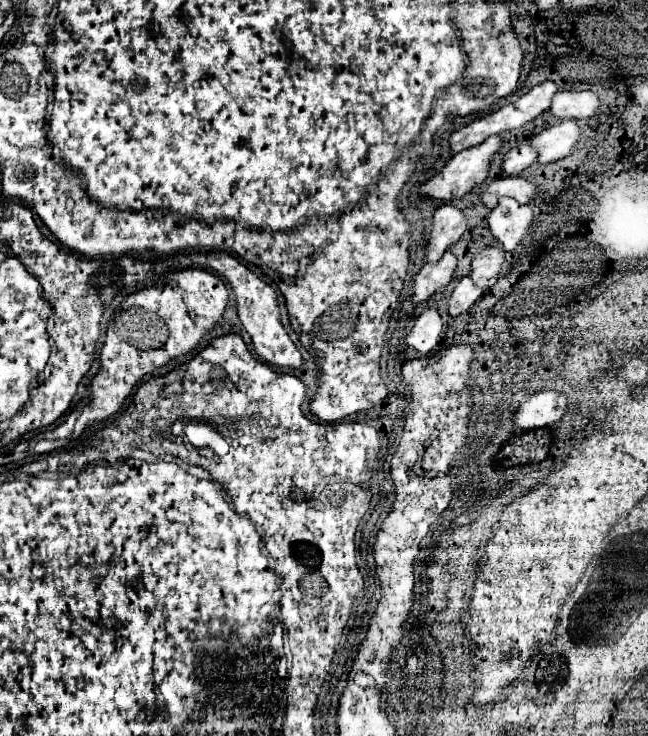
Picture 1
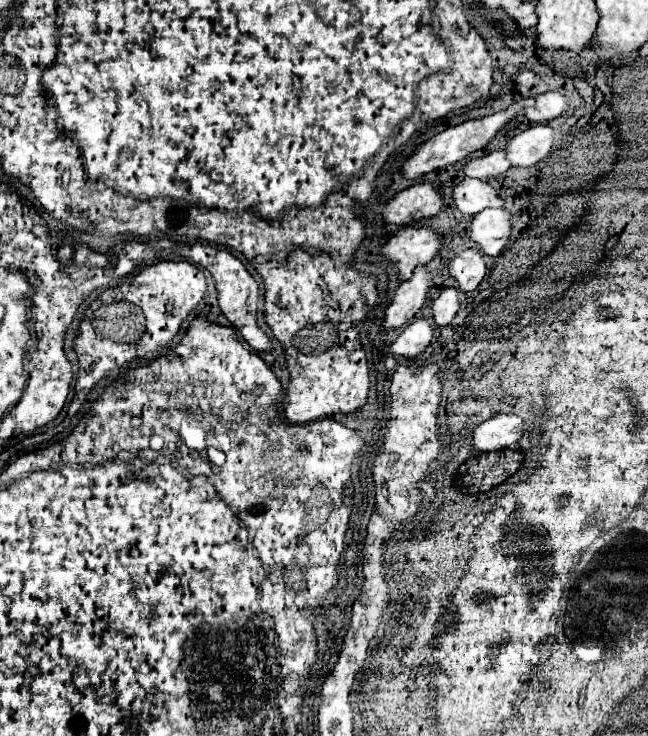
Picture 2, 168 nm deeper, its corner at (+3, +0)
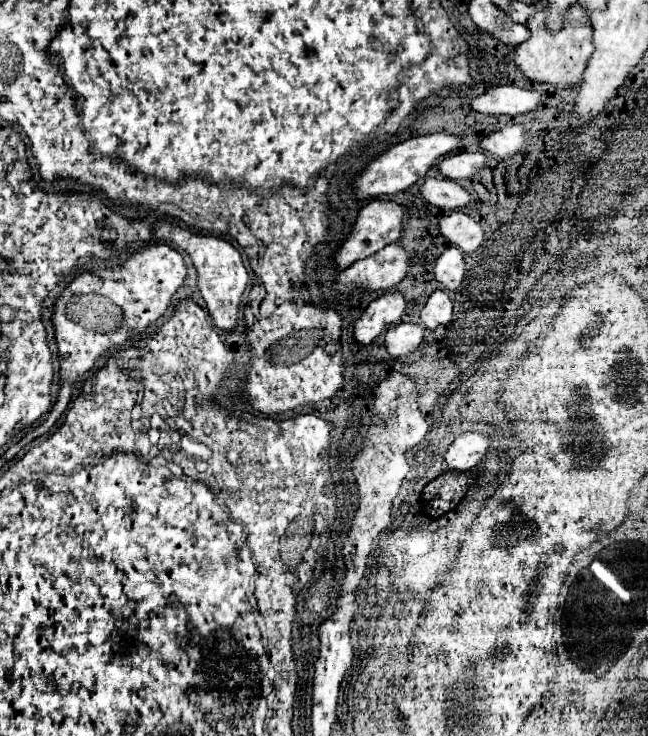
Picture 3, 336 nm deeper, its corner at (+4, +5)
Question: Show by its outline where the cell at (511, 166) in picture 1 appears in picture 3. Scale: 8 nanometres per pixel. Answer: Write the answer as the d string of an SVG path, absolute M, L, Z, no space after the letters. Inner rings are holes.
M461 151L461 153L455 153L455 155L449 155L445 157L437 169L443 177L447 179L465 179L473 173L477 173L483 165L485 165L487 157L483 153L469 153L469 151Z

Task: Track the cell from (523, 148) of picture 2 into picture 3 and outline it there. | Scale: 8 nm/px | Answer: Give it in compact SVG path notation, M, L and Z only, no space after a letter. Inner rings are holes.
M521 125L503 127L495 133L491 131L481 139L479 147L501 159L509 159L511 155L517 155L517 151L525 149L525 131Z

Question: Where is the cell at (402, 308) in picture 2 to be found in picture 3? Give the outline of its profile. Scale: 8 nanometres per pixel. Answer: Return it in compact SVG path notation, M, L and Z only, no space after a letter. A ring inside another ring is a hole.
M389 291L371 301L363 315L355 321L355 343L369 345L385 327L399 323L403 311L405 299L399 291Z

